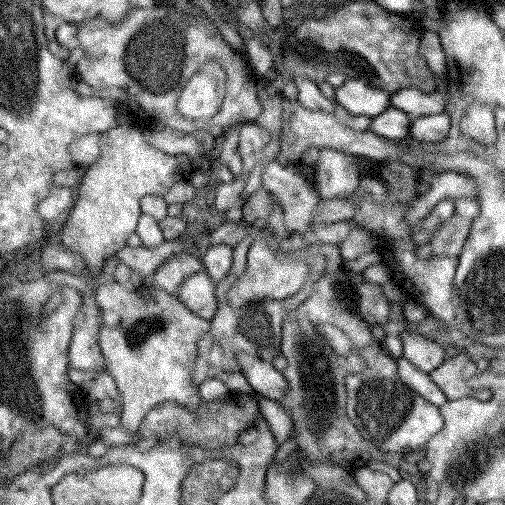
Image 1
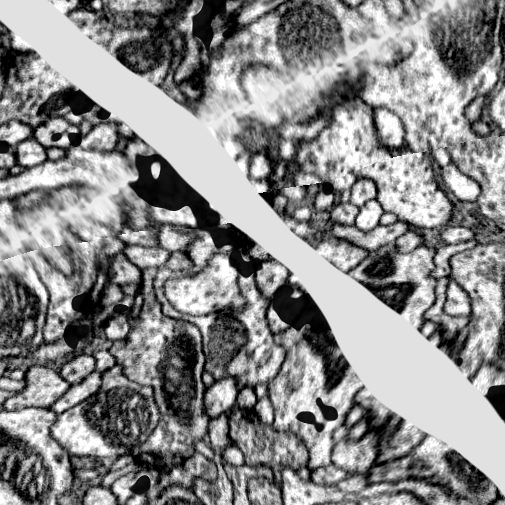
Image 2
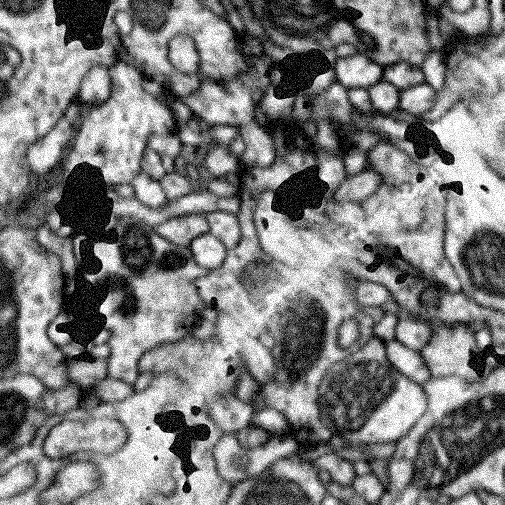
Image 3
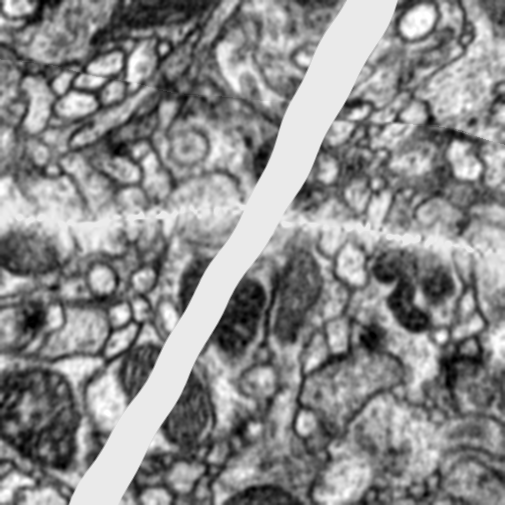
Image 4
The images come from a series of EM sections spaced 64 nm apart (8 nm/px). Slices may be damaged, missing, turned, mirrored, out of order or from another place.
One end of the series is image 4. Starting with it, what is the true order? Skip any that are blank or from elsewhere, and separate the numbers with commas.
4, 3, 2, 1

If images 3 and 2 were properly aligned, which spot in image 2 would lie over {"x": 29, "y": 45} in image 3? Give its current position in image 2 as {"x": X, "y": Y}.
{"x": 454, "y": 98}

